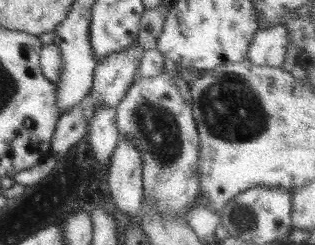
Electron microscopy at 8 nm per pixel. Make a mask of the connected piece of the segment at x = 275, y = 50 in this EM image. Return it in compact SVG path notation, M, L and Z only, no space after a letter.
M286 25L262 26L249 45L247 58L256 65L281 67L289 44Z

